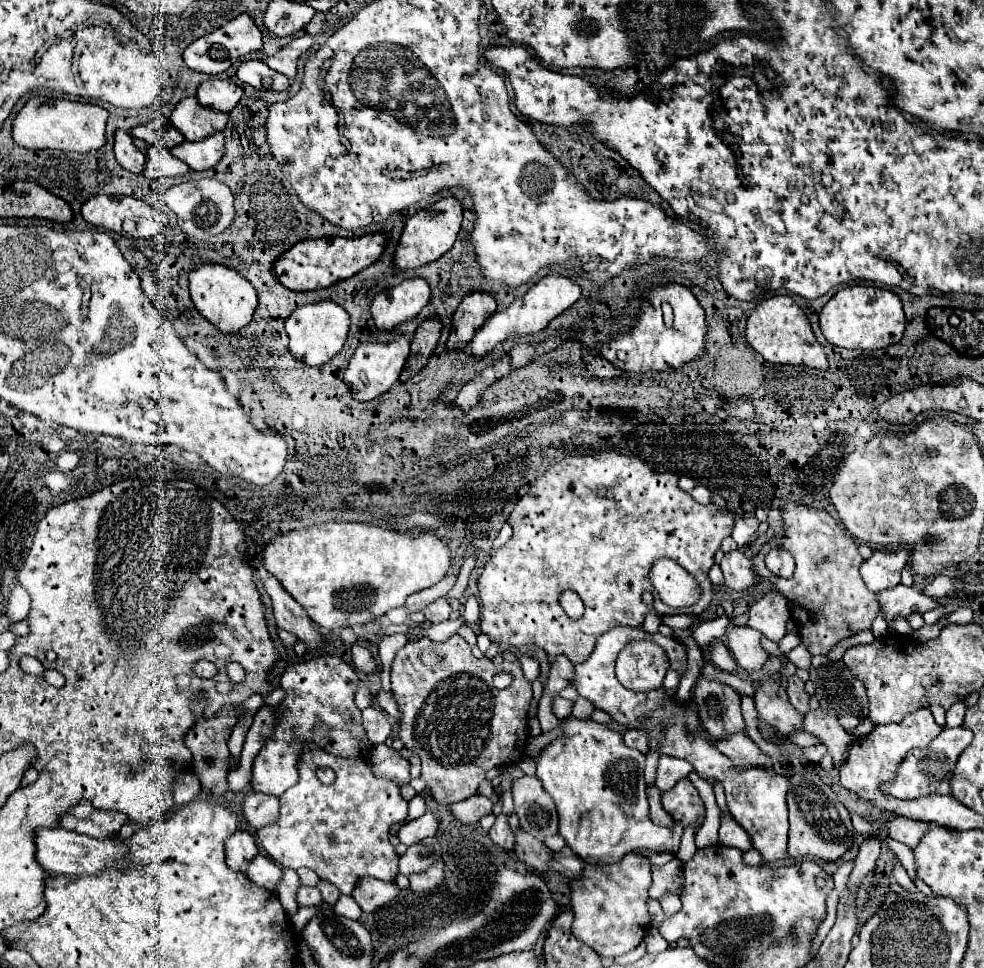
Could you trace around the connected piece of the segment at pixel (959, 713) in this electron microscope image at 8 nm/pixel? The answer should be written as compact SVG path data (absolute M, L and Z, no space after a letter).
M957 702L953 704L949 710L947 710L947 722L945 726L947 728L955 728L955 726L961 726L963 724L963 718L965 718L965 704L963 702Z

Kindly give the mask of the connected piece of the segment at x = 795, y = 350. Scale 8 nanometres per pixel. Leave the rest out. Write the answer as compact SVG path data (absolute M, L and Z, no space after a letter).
M771 296L763 300L747 320L747 342L773 364L793 364L809 366L817 370L827 370L827 356L821 344L815 340L805 312L793 302L791 296Z

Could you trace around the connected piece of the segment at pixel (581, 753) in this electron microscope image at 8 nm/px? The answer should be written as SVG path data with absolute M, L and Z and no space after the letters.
M567 718L559 724L563 736L551 742L537 760L537 776L541 778L545 790L555 800L559 812L559 834L565 838L567 846L587 864L613 864L619 862L627 852L651 850L651 852L677 852L683 826L655 826L647 812L645 796L645 754L635 748L627 748L623 736L615 730L609 730L605 724L593 720Z

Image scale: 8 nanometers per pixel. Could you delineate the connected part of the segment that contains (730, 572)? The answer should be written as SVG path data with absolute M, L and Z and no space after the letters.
M733 550L723 556L720 567L724 575L725 585L742 591L759 582L760 577L753 572L753 562L740 550Z

